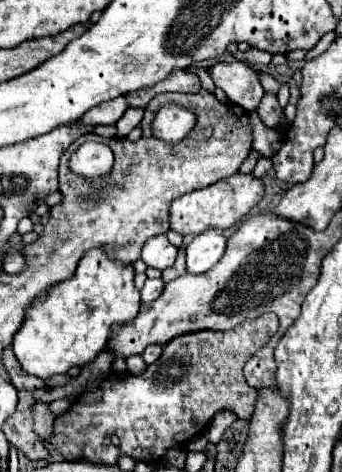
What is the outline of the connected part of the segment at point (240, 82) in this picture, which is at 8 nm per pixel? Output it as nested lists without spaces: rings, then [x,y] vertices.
[[[215,63],[207,67],[207,73],[213,79],[215,87],[221,87],[233,103],[241,105],[247,111],[255,111],[259,99],[265,93],[257,79],[257,73],[247,63]]]

